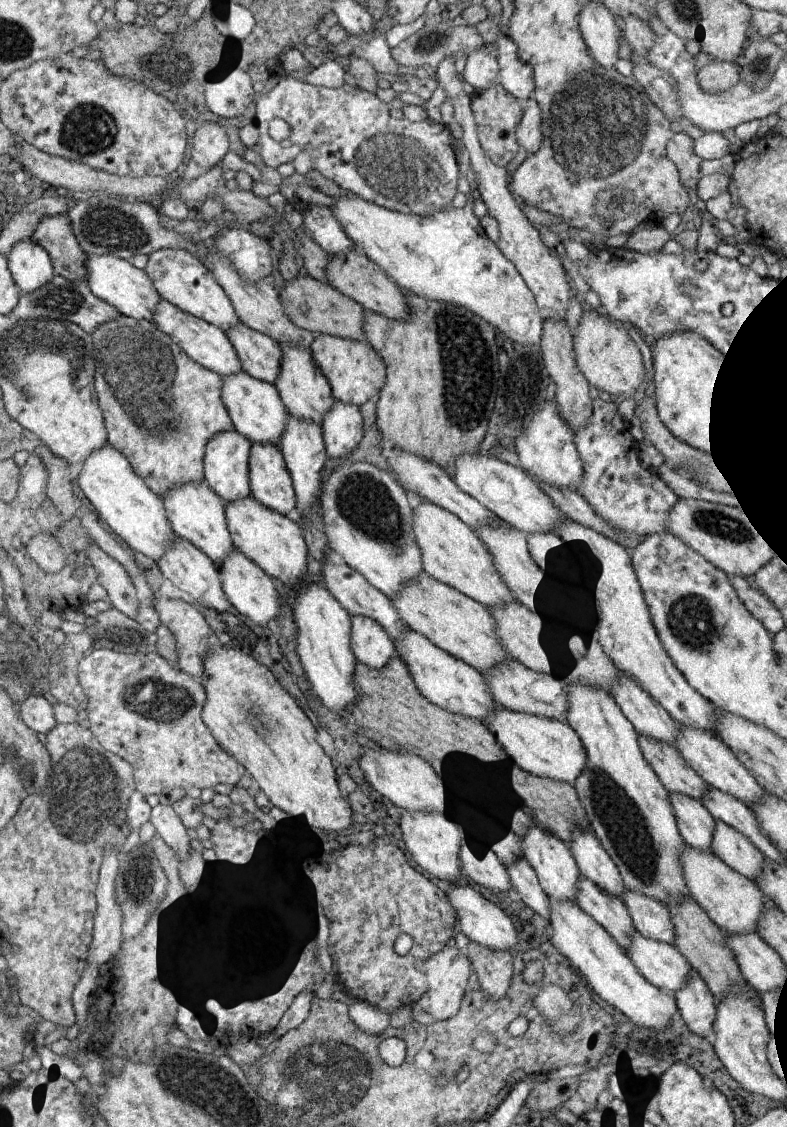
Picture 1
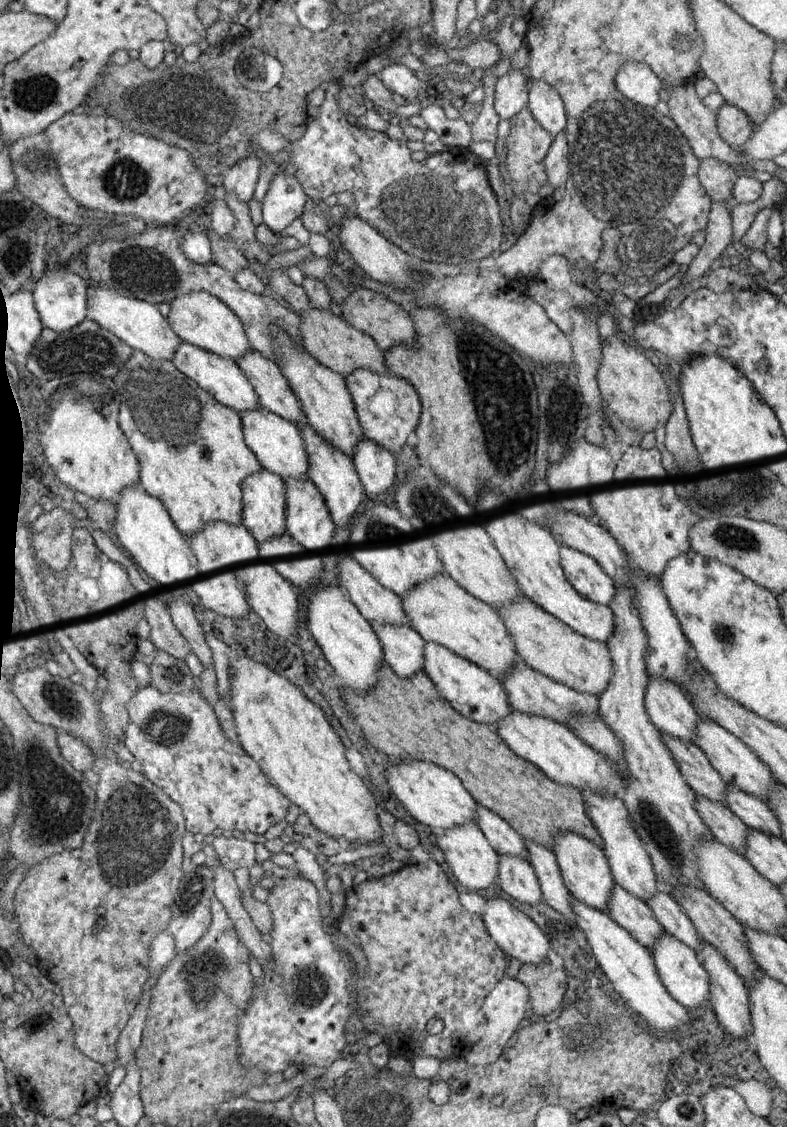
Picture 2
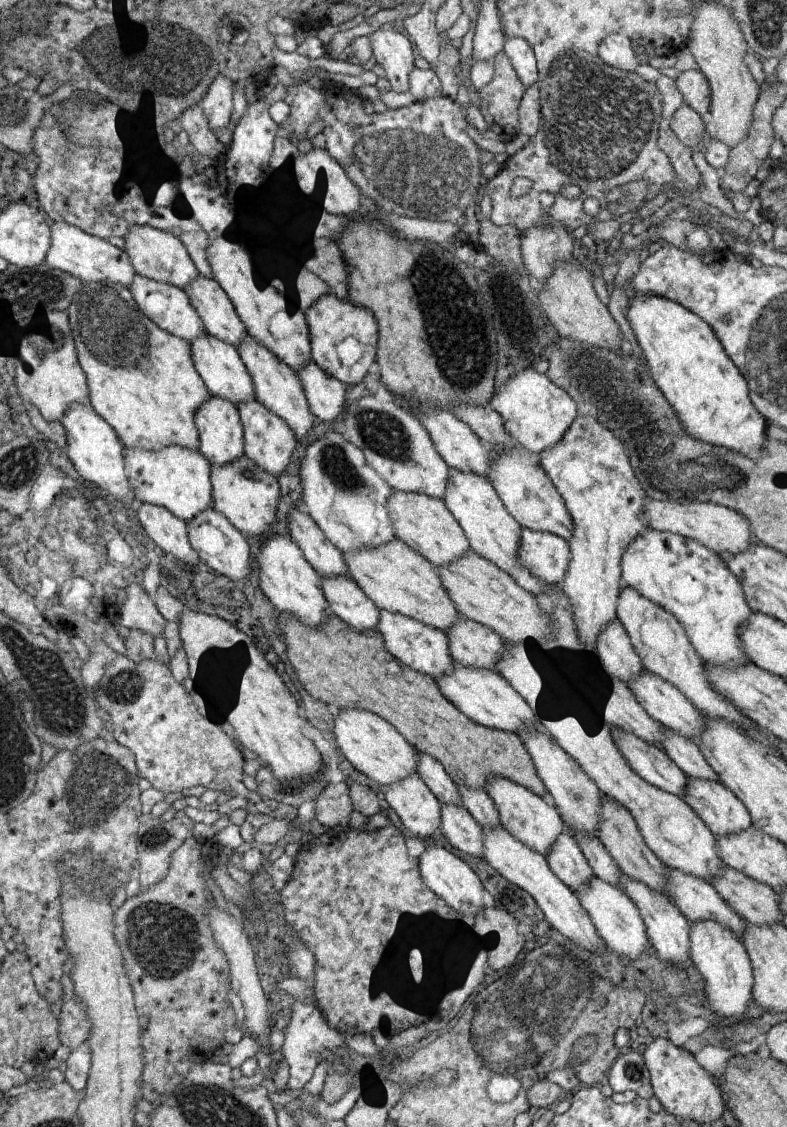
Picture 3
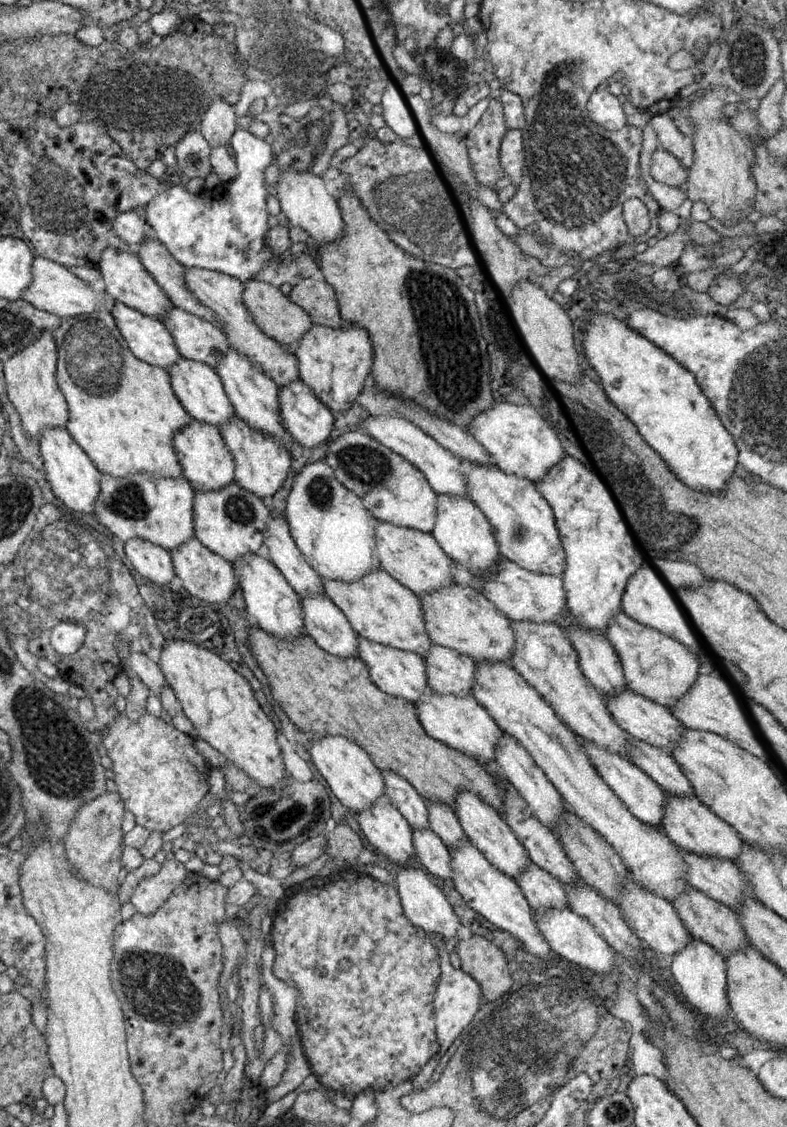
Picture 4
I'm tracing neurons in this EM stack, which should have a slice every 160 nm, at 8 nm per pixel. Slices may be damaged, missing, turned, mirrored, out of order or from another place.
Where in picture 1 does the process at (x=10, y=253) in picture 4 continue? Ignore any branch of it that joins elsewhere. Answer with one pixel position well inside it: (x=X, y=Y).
(x=31, y=264)

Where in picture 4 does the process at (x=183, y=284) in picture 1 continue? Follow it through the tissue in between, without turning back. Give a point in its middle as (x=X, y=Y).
(x=124, y=279)

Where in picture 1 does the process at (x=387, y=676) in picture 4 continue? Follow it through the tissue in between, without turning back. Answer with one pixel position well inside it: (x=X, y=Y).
(x=447, y=682)

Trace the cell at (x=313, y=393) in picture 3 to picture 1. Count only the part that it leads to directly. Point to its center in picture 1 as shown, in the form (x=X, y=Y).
(x=343, y=428)

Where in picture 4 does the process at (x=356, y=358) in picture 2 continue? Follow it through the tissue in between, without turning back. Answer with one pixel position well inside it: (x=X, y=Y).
(x=277, y=315)

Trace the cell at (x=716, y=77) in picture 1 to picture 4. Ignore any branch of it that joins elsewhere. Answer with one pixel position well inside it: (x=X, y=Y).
(x=669, y=138)

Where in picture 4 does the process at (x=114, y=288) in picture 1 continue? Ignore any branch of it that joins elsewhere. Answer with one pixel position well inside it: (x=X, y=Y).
(x=55, y=290)

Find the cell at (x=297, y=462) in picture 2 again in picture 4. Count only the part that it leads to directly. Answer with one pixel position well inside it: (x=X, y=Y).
(x=198, y=386)

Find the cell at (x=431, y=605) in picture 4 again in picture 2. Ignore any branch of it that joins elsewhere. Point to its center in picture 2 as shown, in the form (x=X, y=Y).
(x=543, y=642)

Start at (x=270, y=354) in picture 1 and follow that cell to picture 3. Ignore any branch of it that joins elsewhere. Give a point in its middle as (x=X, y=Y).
(x=220, y=314)

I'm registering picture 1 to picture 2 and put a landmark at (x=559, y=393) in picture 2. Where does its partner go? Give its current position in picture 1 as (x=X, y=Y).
(x=521, y=342)

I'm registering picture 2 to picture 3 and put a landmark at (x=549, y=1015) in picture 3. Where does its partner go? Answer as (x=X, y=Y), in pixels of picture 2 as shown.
(x=599, y=1049)

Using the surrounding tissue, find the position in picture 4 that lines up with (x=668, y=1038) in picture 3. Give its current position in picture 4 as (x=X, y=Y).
(x=653, y=1085)

